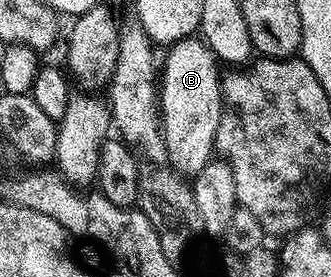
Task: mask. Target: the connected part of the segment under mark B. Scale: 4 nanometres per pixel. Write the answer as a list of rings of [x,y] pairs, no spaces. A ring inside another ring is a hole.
[[[199,37],[178,39],[166,48],[167,60],[161,63],[161,122],[171,164],[184,177],[194,177],[213,159],[217,148],[215,138],[223,116],[223,83],[219,79],[220,64],[215,54]]]

